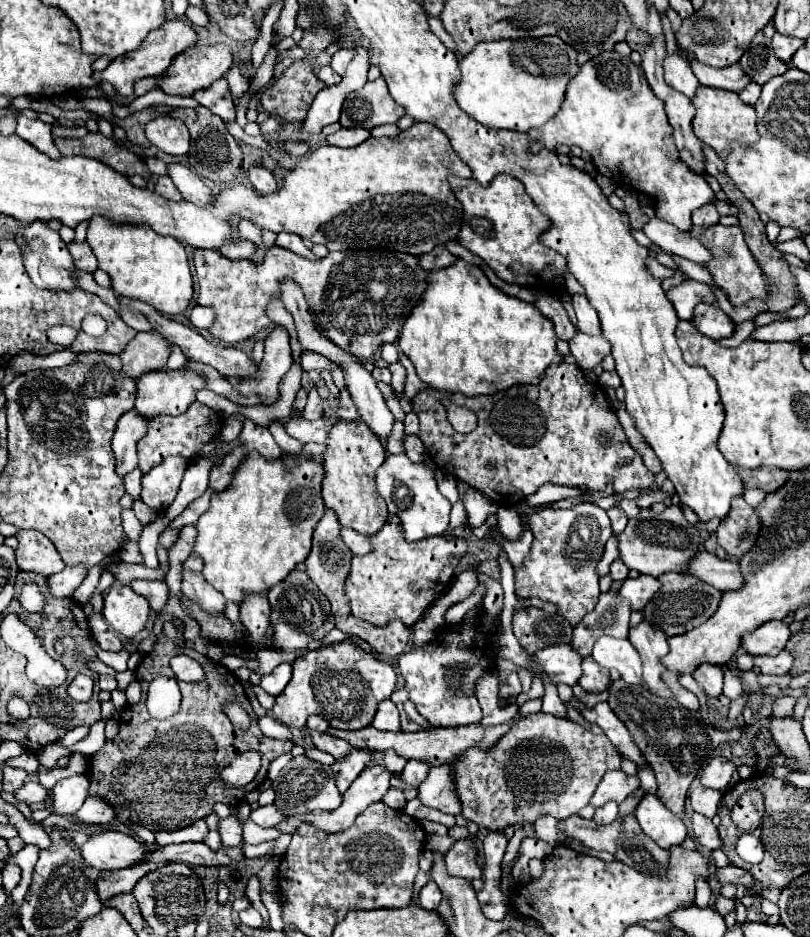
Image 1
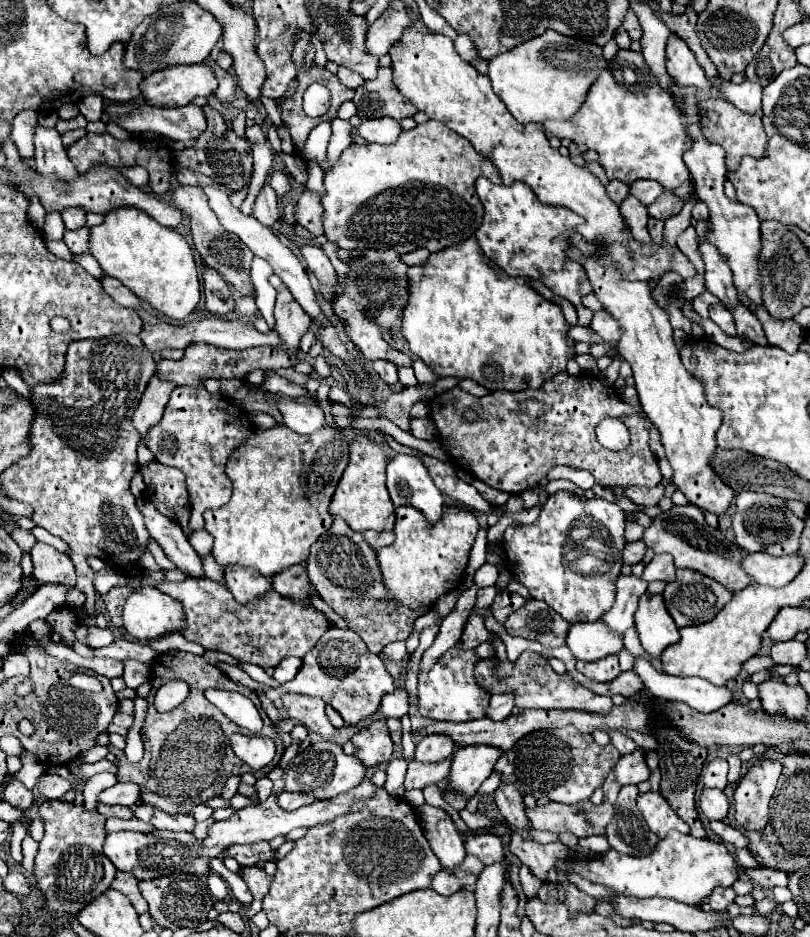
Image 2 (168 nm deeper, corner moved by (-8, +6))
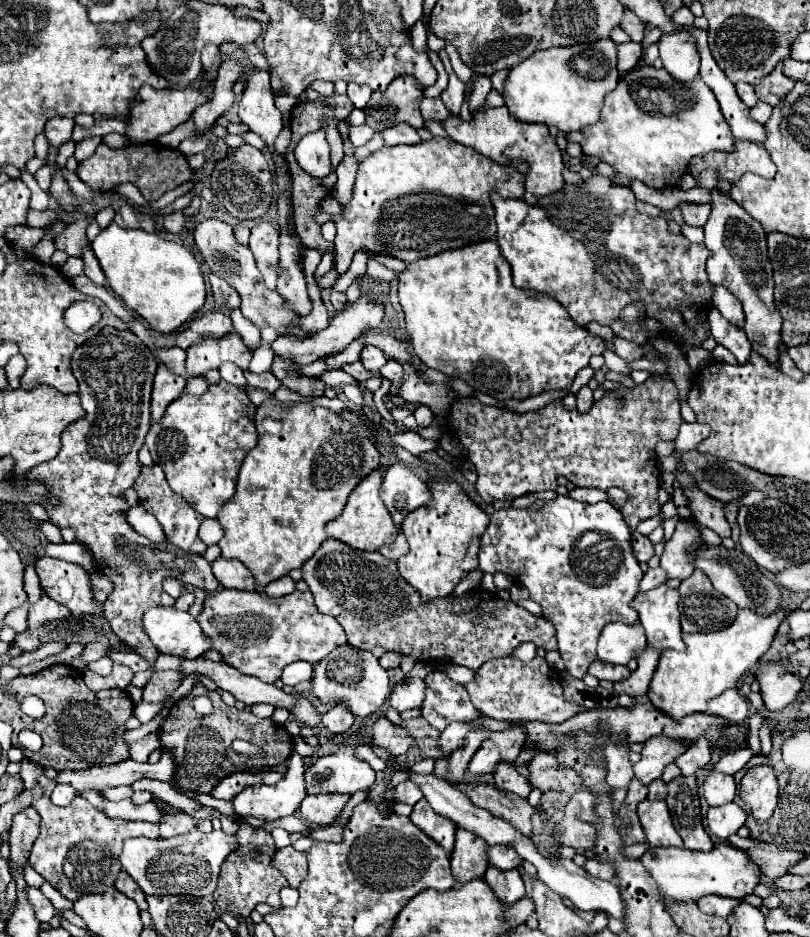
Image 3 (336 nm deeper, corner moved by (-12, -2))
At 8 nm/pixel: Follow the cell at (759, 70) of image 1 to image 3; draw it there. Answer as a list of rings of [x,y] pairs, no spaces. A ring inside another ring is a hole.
[[[784,60],[778,62],[776,68],[768,76],[764,76],[764,80],[756,86],[756,96],[762,102],[768,102],[772,106],[778,104],[782,96],[790,92],[790,88],[794,88],[794,80],[782,72],[782,66],[784,66]]]

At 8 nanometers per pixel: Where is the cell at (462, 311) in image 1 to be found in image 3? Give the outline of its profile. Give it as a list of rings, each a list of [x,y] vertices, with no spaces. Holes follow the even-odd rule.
[[[492,240],[408,264],[398,276],[398,294],[414,354],[428,368],[440,370],[448,378],[462,378],[474,390],[496,400],[524,400],[548,390],[564,390],[574,382],[576,372],[588,366],[592,354],[604,352],[602,338],[578,326],[554,298],[516,288],[510,266],[502,260],[498,244]]]

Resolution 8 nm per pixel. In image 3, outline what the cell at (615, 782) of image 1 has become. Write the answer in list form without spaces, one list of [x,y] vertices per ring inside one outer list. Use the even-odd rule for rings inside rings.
[[[648,740],[644,744],[640,760],[632,766],[634,776],[640,780],[640,784],[648,786],[652,780],[662,776],[662,770],[684,752],[682,744],[674,744],[674,740]]]

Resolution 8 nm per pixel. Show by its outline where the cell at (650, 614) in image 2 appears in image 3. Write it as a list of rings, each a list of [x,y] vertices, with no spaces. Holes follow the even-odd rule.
[[[666,584],[650,590],[650,592],[640,592],[632,600],[632,606],[636,608],[640,622],[646,630],[646,642],[650,648],[656,650],[686,650],[686,644],[682,640],[682,630],[680,630],[680,612],[678,612],[678,590],[670,590]]]

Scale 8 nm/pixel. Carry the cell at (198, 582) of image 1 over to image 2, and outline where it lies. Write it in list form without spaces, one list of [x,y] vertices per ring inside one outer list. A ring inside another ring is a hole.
[[[138,500],[138,510],[144,516],[144,524],[150,532],[150,536],[160,544],[160,548],[164,550],[164,554],[188,576],[194,578],[202,578],[204,570],[202,570],[202,562],[200,556],[196,554],[196,550],[190,546],[188,538],[184,536],[182,528],[172,522],[170,518],[162,516],[158,510],[152,508],[150,502],[142,502]]]

